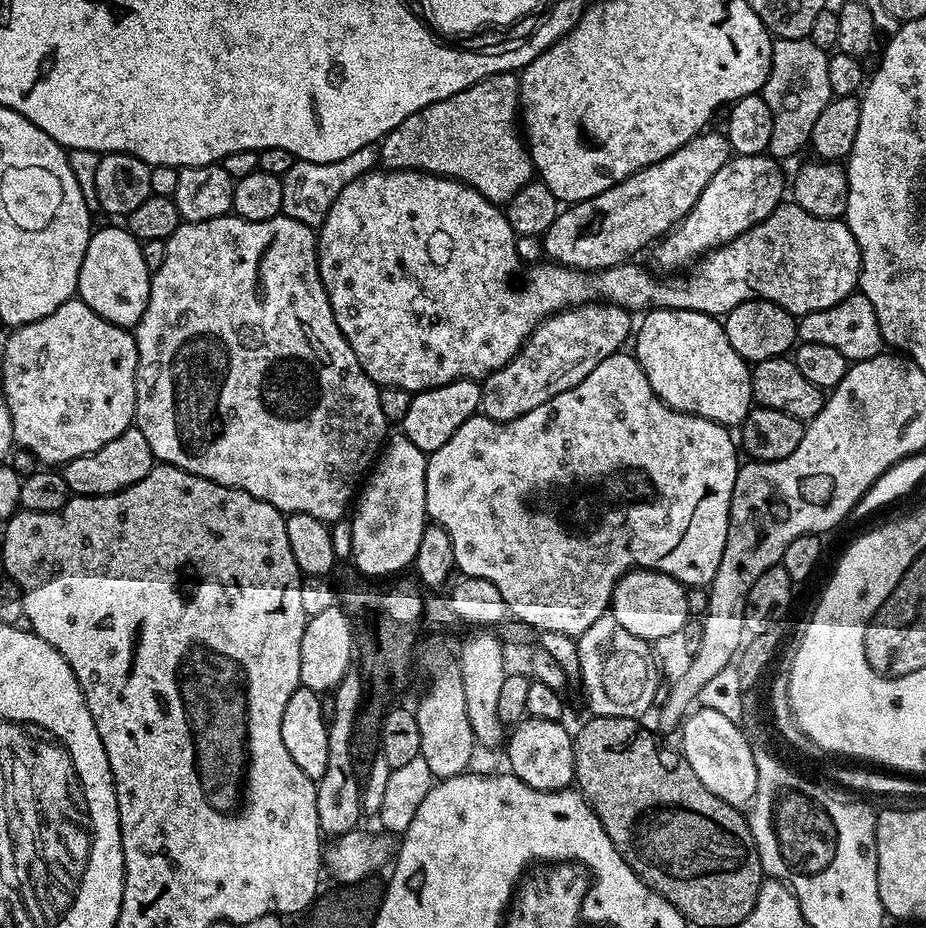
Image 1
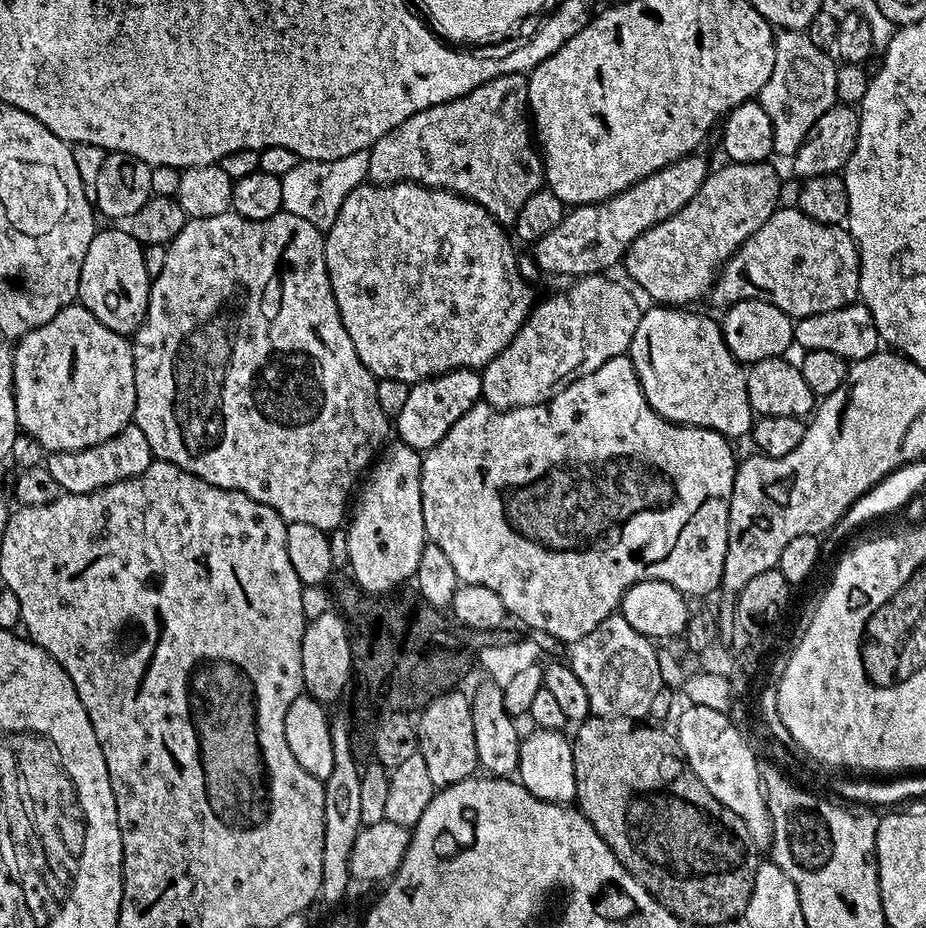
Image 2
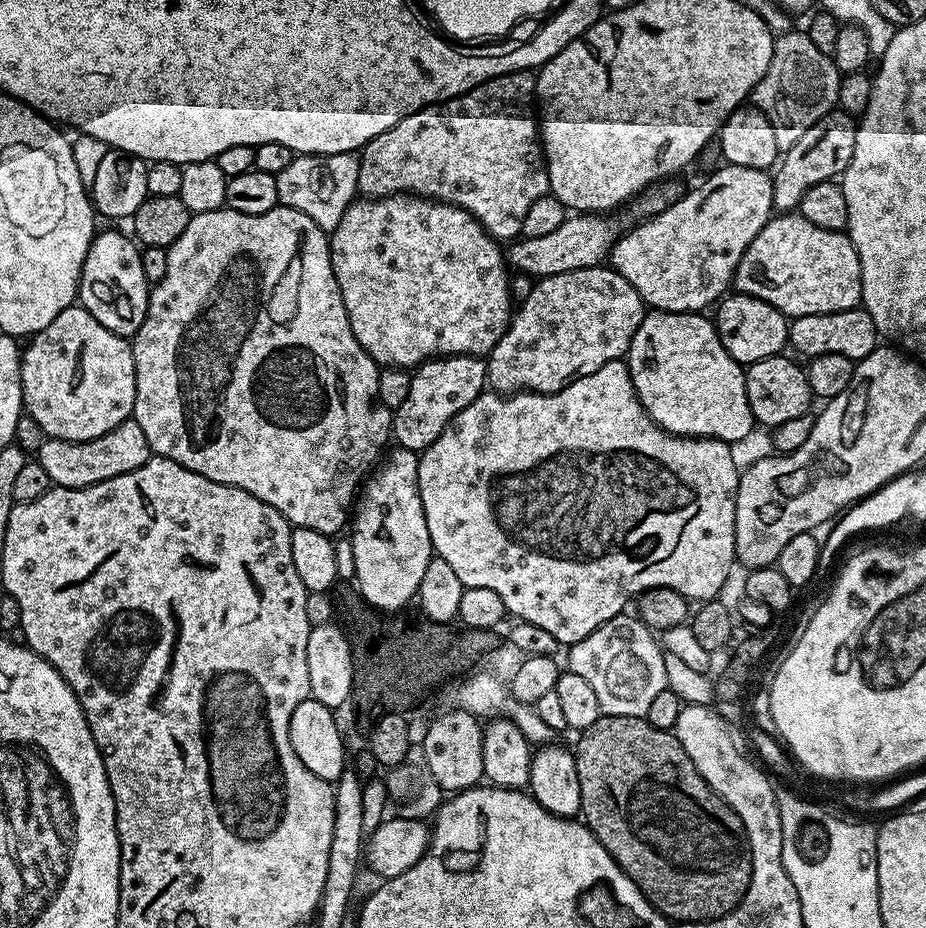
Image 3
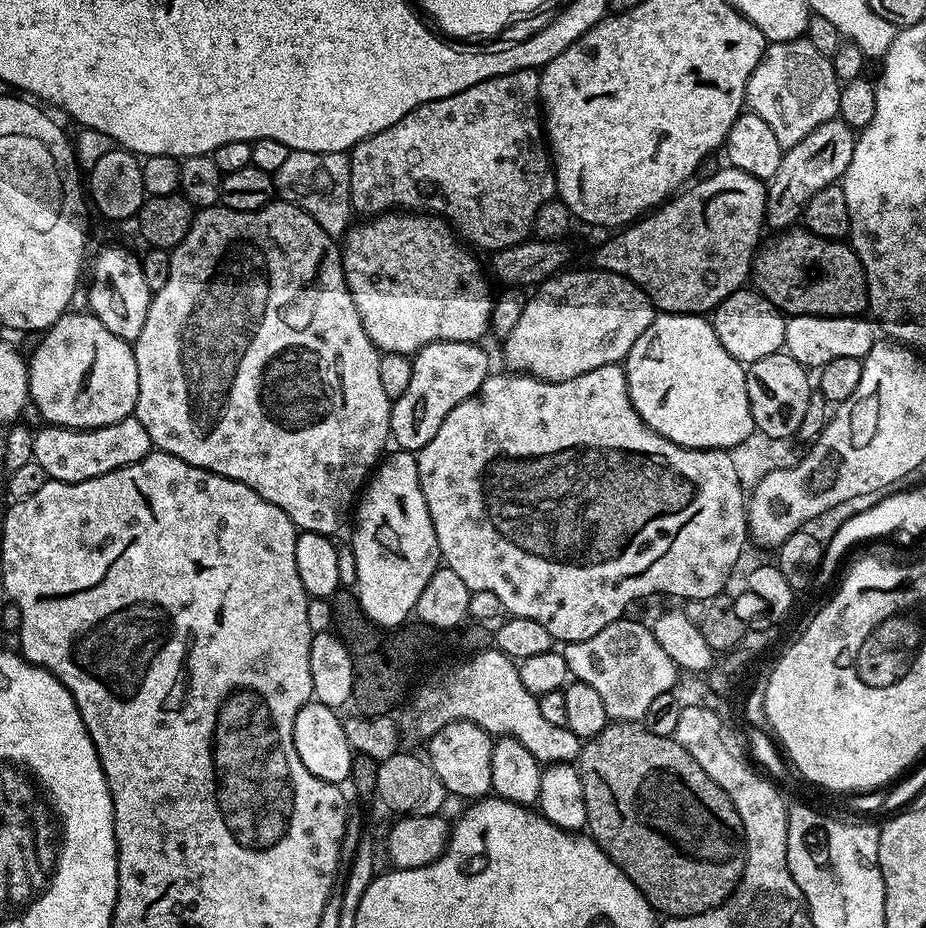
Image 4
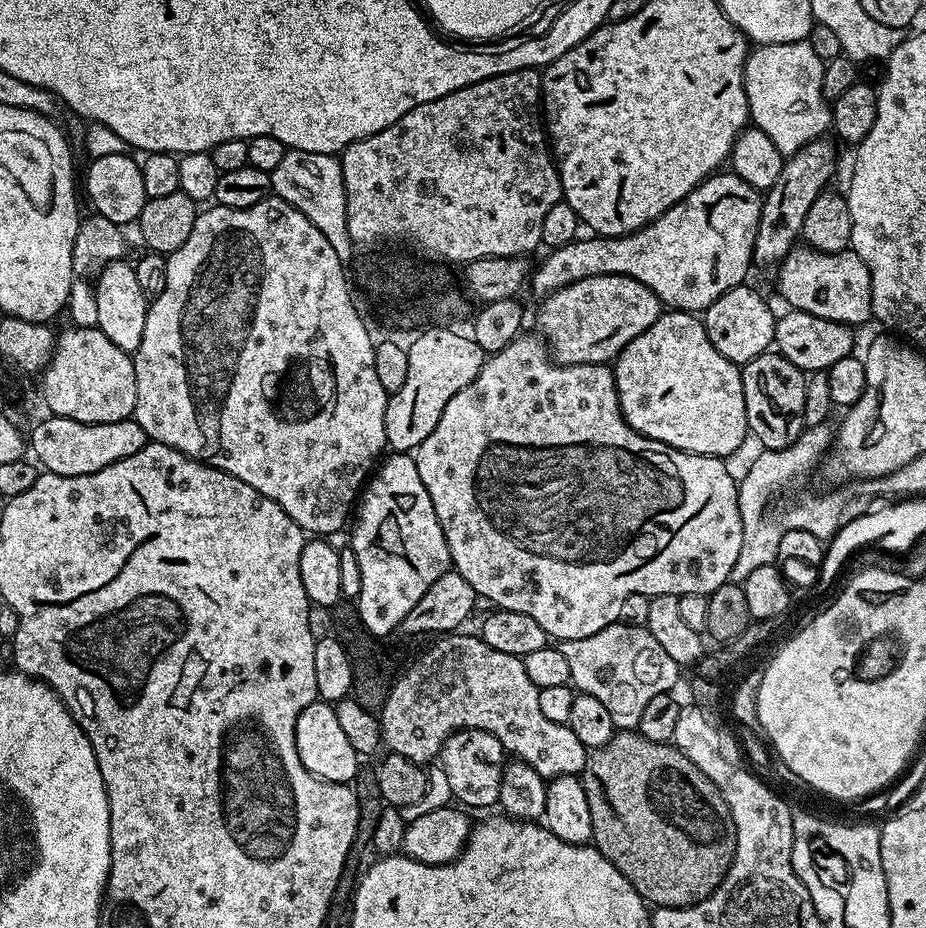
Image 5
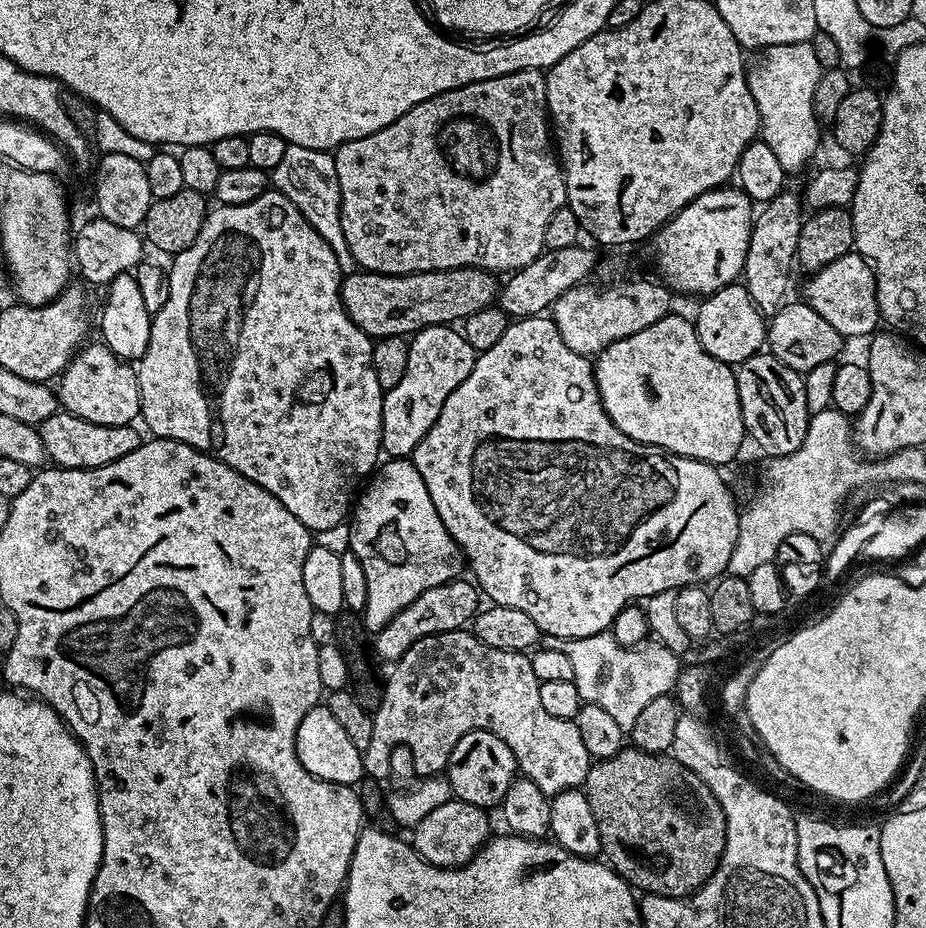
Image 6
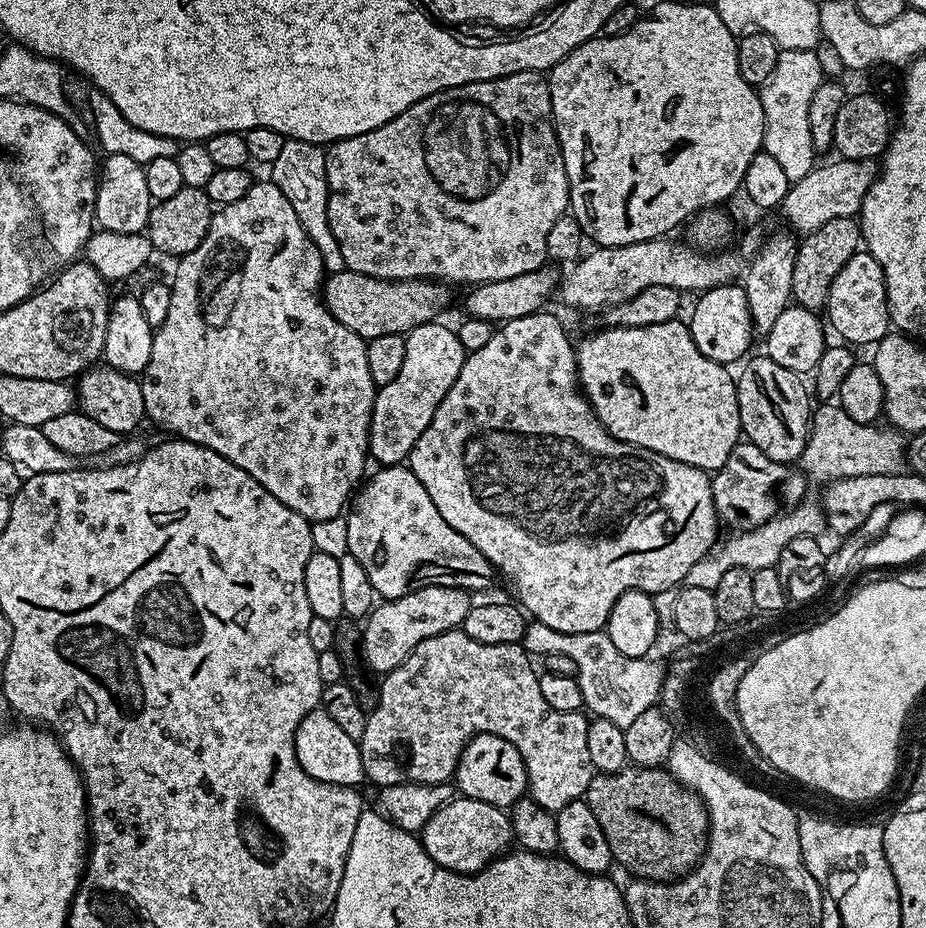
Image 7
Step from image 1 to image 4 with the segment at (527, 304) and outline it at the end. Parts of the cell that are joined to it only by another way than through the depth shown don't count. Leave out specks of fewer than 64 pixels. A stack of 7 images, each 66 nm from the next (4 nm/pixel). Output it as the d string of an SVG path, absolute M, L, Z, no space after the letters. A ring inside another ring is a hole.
M393 210L360 223L364 224L349 227L342 240L344 281L374 347L381 353L412 356L430 342L480 342L484 335L489 335L493 285L485 269L484 272L480 269L477 253L462 242L447 220L431 214ZM793 226L773 236L776 237L757 251L752 261L750 280L755 291L762 293L781 312L788 316L860 316L868 308L864 268L851 243L827 240L825 236L809 232L803 226Z

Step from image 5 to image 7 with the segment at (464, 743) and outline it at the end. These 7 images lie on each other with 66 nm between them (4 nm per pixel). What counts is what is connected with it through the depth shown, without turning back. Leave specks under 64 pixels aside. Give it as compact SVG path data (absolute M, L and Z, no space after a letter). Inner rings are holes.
M480 732L467 746L460 750L458 766L454 777L454 788L457 793L466 798L474 798L478 802L490 802L490 806L498 806L505 810L511 809L517 801L525 799L528 792L528 775L522 762L522 754L506 738L498 738L494 734Z

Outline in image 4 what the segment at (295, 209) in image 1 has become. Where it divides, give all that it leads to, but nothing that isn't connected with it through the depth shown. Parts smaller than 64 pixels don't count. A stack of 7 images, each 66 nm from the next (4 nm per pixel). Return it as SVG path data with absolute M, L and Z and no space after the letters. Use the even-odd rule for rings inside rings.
M289 151L282 170L275 172L274 179L279 199L310 214L327 236L340 238L347 233L353 223L354 209L350 194L350 159L345 153Z

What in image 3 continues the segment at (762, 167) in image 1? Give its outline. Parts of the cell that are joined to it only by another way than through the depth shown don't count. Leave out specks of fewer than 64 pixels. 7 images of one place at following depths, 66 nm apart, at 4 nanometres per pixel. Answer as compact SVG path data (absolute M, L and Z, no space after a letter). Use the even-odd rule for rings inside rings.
M725 163L723 167L706 177L693 192L685 191L680 200L662 210L662 214L641 220L632 226L636 228L617 236L610 253L610 266L638 290L649 309L698 313L708 310L704 308L711 309L733 287L736 267L742 262L742 254L746 254L746 246L754 242L758 230L772 219L772 176L765 170L750 170L750 166Z

